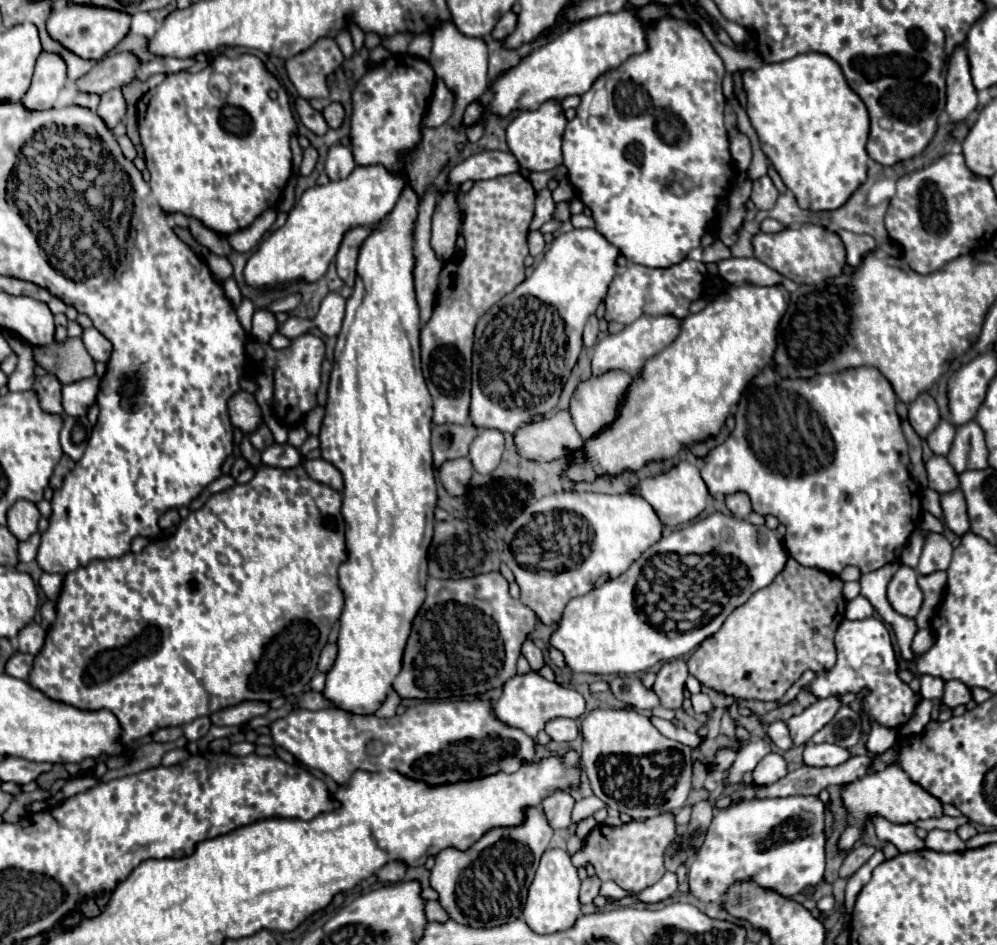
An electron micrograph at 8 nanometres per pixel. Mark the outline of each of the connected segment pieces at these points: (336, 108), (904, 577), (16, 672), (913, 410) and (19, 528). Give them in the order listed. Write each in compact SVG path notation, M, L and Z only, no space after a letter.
M340 102L326 104L326 108L322 110L322 114L324 114L324 118L326 118L326 122L328 122L330 128L340 128L342 122L344 122L344 116L346 116Z
M900 566L888 584L888 600L892 608L908 618L914 618L922 604L922 590L918 588L916 570L910 566Z
M18 652L8 662L8 674L14 676L14 678L20 678L20 680L28 680L28 676L32 672L32 666L34 666L34 656L28 656L28 654Z
M922 392L912 404L910 404L910 414L908 422L916 430L916 434L926 440L928 434L940 424L940 414L934 398L928 392Z
M20 500L20 504L12 506L12 512L8 512L8 530L18 538L26 540L38 530L40 510L34 502Z

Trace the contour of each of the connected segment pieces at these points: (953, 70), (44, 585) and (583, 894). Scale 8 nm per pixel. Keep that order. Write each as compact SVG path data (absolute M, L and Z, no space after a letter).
M960 46L950 58L946 74L946 114L950 116L950 124L966 120L976 106L978 98L976 90L972 88L968 58L964 46Z
M42 574L40 578L40 588L44 590L44 594L56 602L58 596L60 596L60 590L62 590L62 582L64 582L64 576L62 574Z
M586 878L580 888L580 904L588 904L598 896L600 890L600 880L598 878Z

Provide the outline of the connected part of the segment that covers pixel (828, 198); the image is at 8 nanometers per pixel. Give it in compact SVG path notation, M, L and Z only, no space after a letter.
M798 54L786 62L764 64L760 70L746 70L746 112L760 138L760 148L780 174L788 190L794 192L802 210L836 210L848 196L866 180L866 138L868 138L868 110L860 96L848 86L840 66L826 54Z

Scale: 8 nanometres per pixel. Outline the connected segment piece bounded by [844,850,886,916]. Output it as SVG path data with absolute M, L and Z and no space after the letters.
M876 850L874 856L872 856L864 866L860 866L856 874L852 874L852 876L848 878L848 884L846 884L846 898L844 898L844 914L846 914L846 916L850 916L850 912L852 912L854 904L856 904L854 900L858 898L860 890L870 882L872 870L874 870L878 864L882 864L884 860L886 860L886 856L882 854L882 850Z

